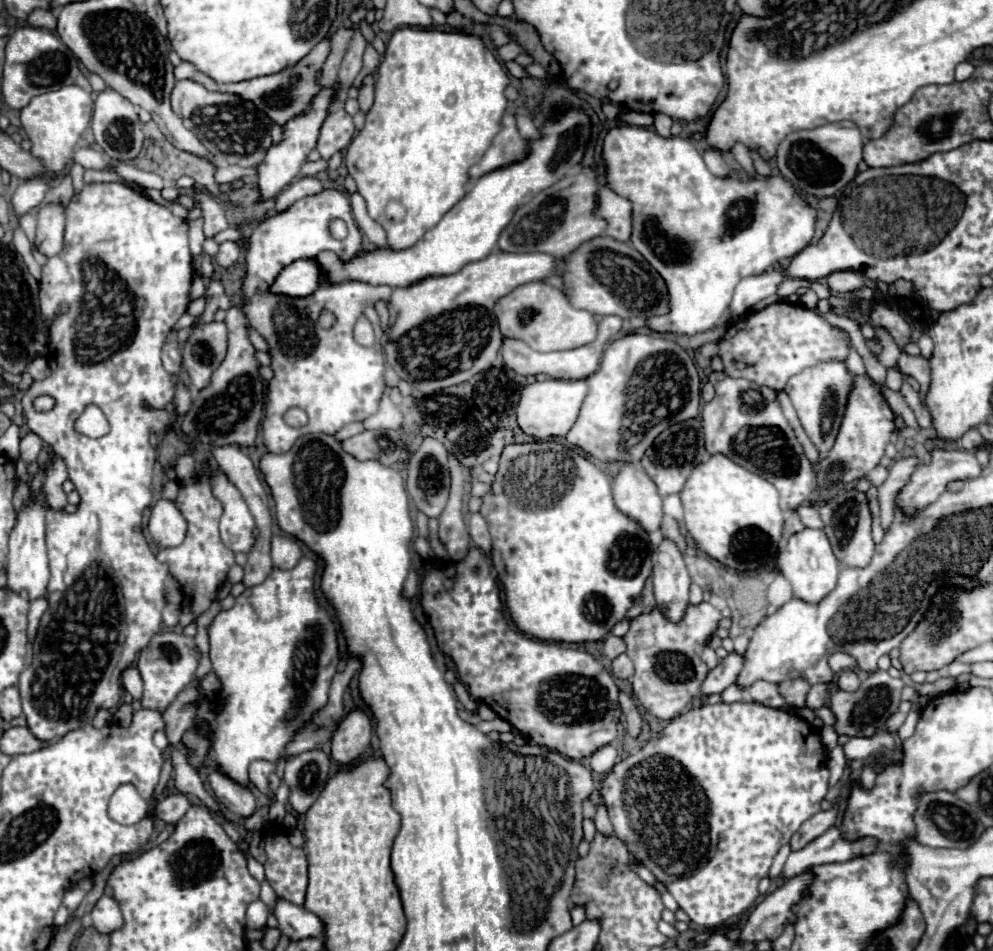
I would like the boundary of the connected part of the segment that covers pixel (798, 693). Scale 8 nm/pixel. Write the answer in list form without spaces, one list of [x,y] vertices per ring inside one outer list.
[[[798,678],[798,680],[784,680],[778,684],[780,688],[780,696],[784,696],[784,700],[788,700],[788,704],[792,708],[800,708],[804,706],[804,700],[806,700],[806,694],[810,690],[808,682]]]

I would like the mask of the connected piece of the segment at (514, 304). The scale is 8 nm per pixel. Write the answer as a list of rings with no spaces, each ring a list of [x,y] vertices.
[[[532,282],[512,290],[496,302],[496,318],[506,338],[518,338],[538,352],[550,350],[574,350],[596,340],[598,320],[586,310],[578,310],[570,304],[568,294],[546,282]]]

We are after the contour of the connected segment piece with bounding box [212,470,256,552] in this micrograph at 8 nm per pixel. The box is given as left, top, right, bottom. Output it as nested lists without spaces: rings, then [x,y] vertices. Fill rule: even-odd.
[[[220,470],[214,472],[212,476],[212,490],[214,490],[214,496],[224,506],[224,514],[220,520],[222,542],[234,552],[250,552],[256,544],[256,536],[254,536],[256,522],[242,494]]]

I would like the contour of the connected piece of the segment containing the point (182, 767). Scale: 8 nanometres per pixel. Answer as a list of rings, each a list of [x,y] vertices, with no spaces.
[[[170,750],[170,758],[172,758],[172,766],[176,772],[174,784],[182,794],[194,794],[198,796],[210,810],[218,812],[218,804],[216,800],[210,796],[210,792],[204,788],[200,774],[190,766],[190,762],[186,760],[186,756],[182,756],[178,750]]]

